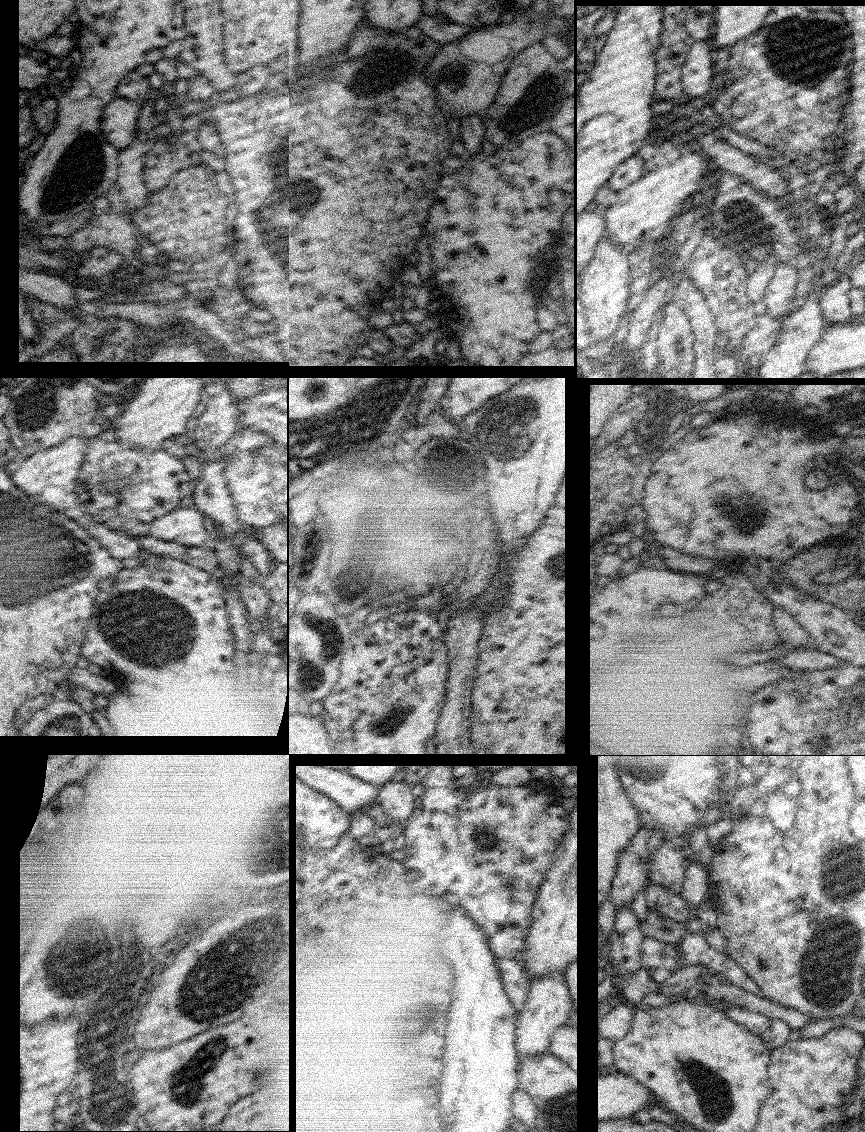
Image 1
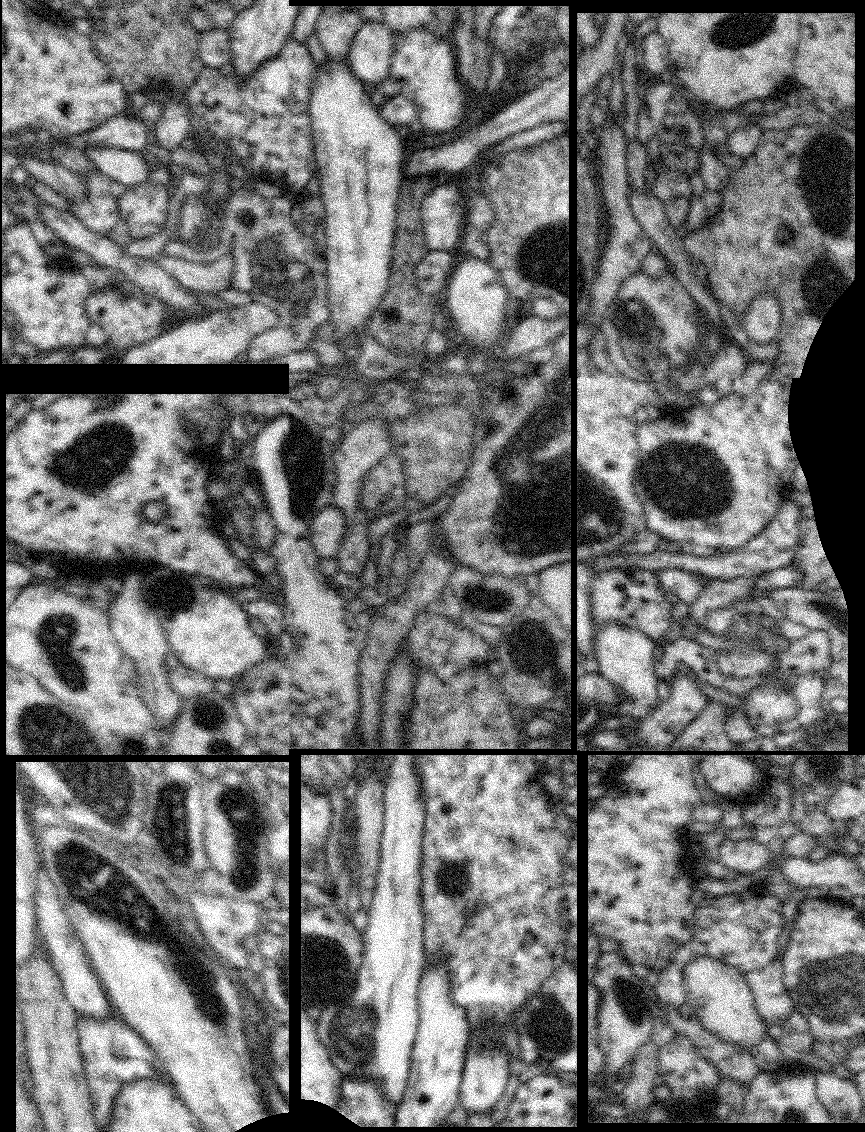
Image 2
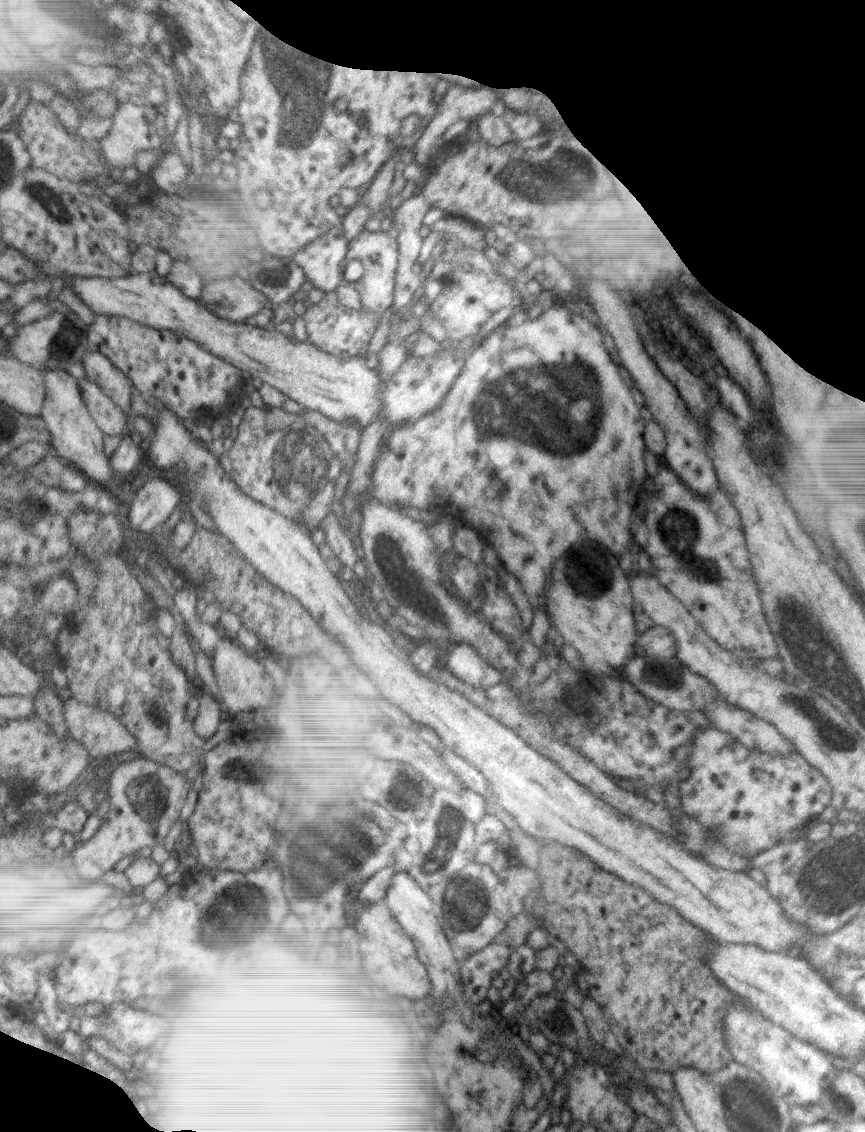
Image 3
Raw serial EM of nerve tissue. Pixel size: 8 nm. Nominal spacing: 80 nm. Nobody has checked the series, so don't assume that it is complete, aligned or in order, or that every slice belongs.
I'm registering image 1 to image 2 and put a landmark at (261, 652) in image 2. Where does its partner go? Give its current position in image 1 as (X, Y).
(75, 6)

